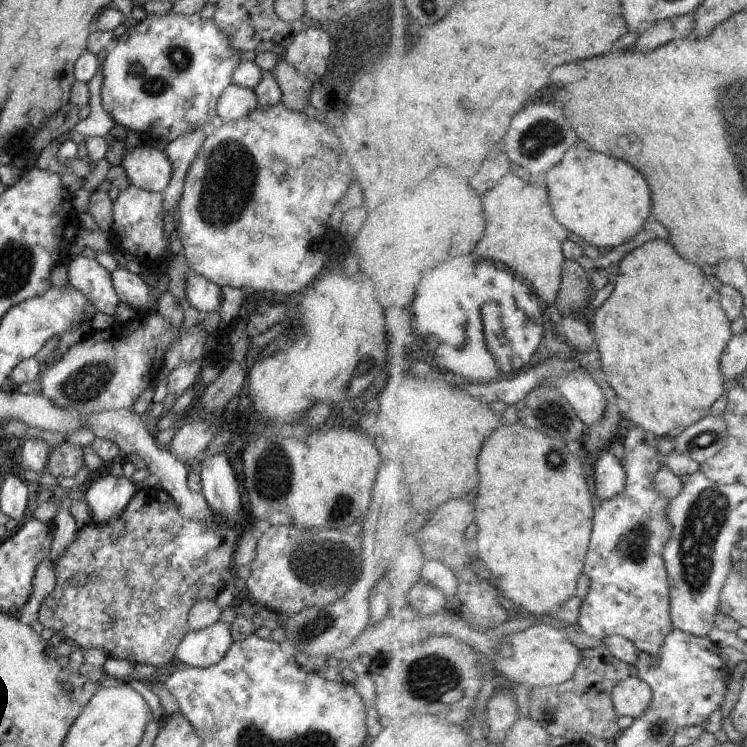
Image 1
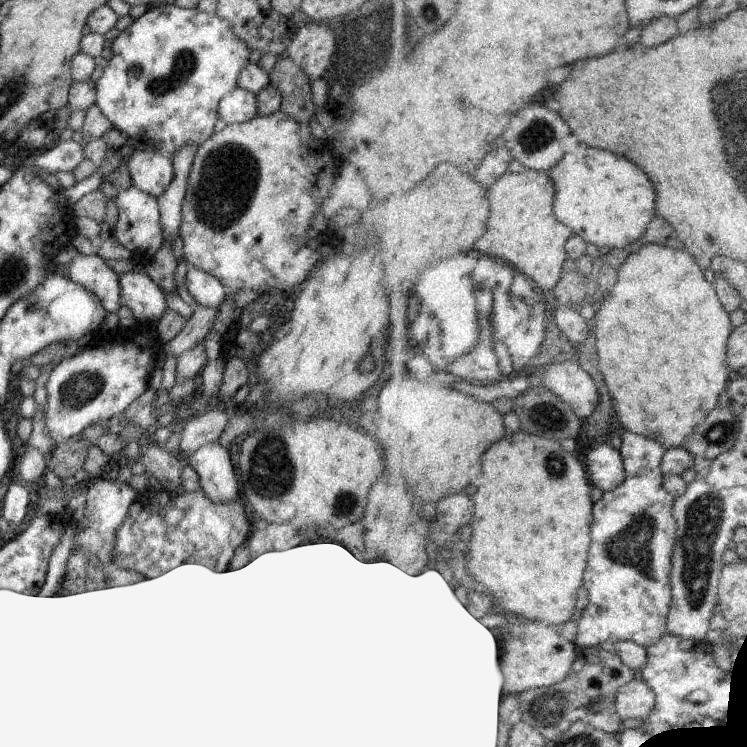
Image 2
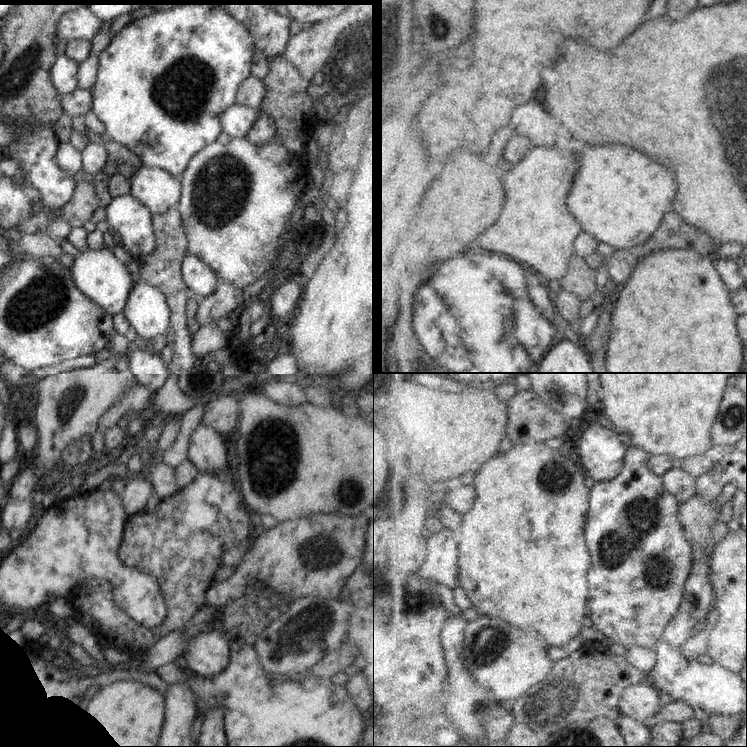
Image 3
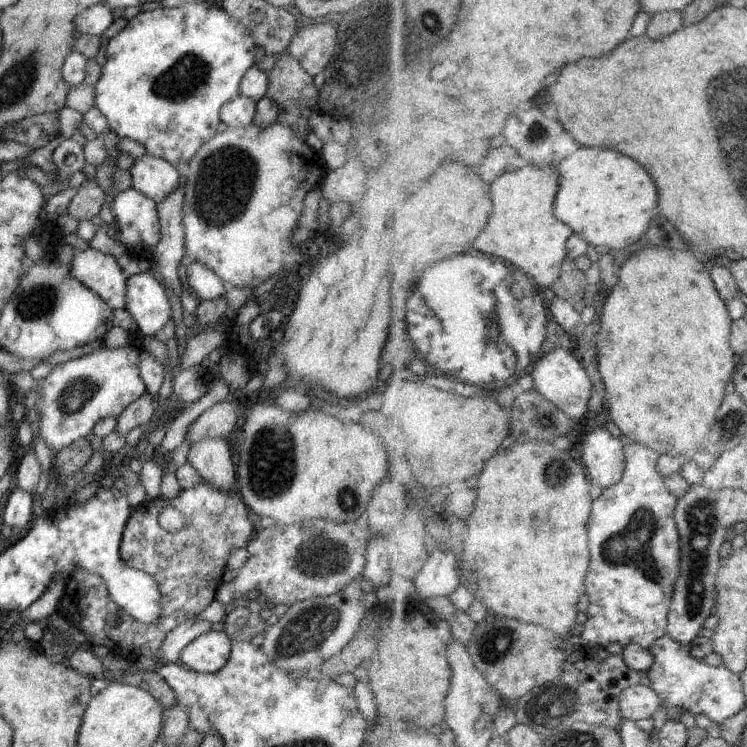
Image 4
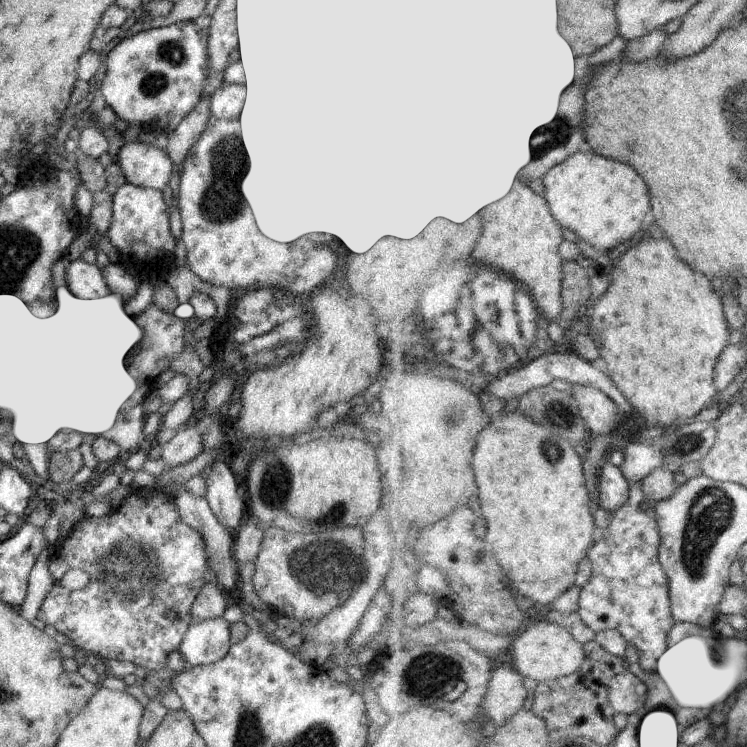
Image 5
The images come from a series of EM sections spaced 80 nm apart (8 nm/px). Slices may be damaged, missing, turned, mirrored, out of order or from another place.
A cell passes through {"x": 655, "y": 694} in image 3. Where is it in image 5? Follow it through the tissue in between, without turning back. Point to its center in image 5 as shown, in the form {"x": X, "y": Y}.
{"x": 628, "y": 693}

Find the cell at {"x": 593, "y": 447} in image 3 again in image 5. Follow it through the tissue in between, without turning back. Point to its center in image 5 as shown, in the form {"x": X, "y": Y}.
{"x": 614, "y": 488}

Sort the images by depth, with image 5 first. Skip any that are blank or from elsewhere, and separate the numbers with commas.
5, 1, 2, 4, 3

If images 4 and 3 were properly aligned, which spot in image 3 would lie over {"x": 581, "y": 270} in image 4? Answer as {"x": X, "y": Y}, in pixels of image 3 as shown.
{"x": 589, "y": 268}

